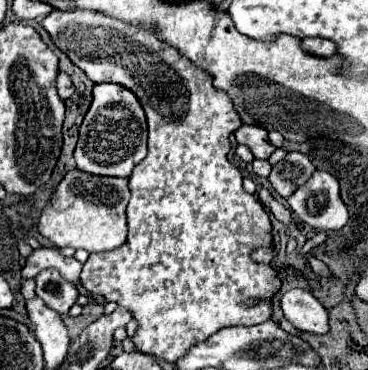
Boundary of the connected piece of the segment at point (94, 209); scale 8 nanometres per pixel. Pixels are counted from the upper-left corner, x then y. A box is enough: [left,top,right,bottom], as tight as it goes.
[39,170,129,252]

